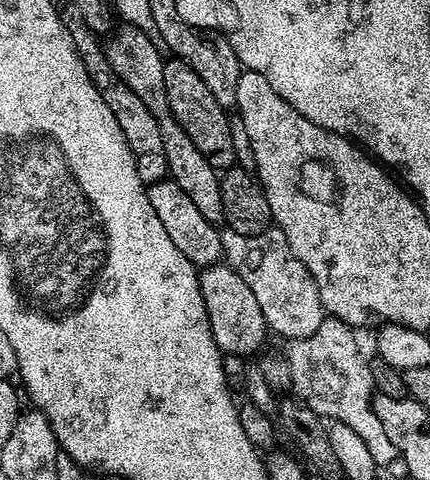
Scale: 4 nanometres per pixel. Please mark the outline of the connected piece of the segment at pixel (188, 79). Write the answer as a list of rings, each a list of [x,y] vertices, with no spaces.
[[[175,57],[165,58],[162,81],[166,81],[166,101],[170,101],[170,113],[178,125],[194,141],[198,153],[210,161],[210,165],[217,172],[223,173],[236,163],[236,150],[234,149],[234,137],[230,137],[229,112],[218,101],[214,101],[214,93],[203,83],[202,77],[186,65],[186,61]]]

